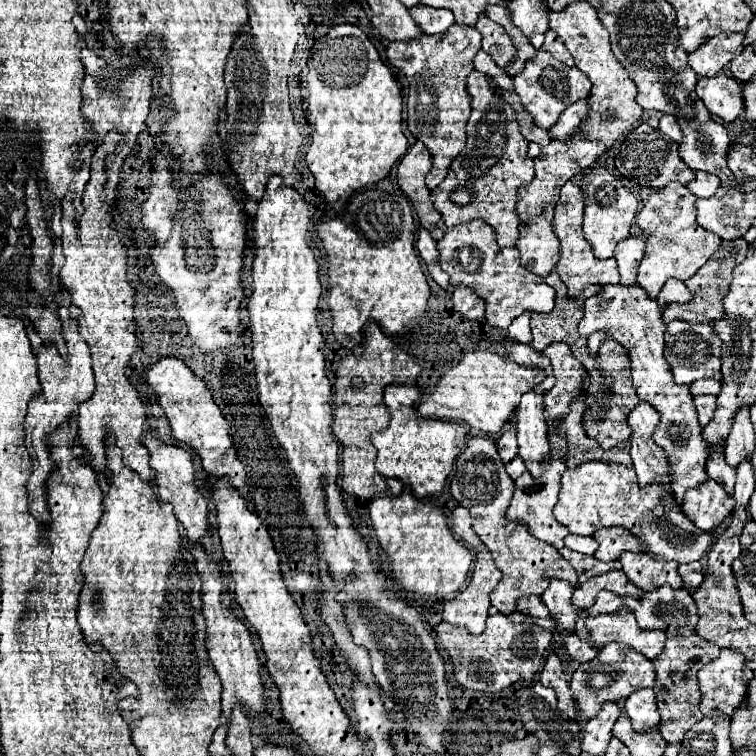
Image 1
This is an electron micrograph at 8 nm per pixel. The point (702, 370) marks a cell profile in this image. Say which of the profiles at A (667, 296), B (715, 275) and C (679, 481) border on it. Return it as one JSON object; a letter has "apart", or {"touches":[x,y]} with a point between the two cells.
{"A":"apart","B":{"touches":[689,321]},"C":{"touches":[667,362]}}

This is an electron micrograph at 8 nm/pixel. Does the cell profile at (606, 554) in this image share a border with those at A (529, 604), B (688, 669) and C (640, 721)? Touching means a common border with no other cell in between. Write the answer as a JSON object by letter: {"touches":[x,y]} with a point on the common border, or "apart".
{"A":"apart","B":"apart","C":"apart"}

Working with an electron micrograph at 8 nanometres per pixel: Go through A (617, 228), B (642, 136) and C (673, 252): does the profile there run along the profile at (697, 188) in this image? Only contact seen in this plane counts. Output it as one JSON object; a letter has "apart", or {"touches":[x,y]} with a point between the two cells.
{"A":"apart","B":{"touches":[692,179]},"C":{"touches":[691,192]}}

